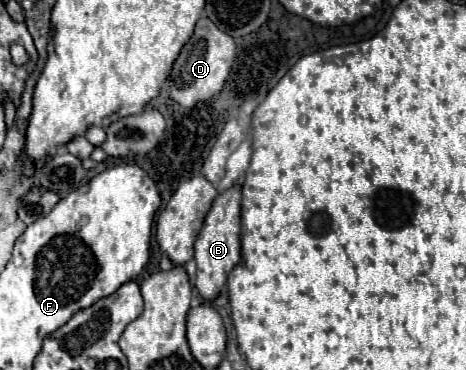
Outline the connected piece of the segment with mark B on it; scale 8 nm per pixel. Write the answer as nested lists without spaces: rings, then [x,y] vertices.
[[[235,182],[225,192],[217,194],[213,200],[203,228],[195,240],[195,262],[197,262],[197,290],[203,296],[203,300],[213,300],[219,290],[223,288],[227,274],[237,266],[239,252],[241,252],[241,184]]]

